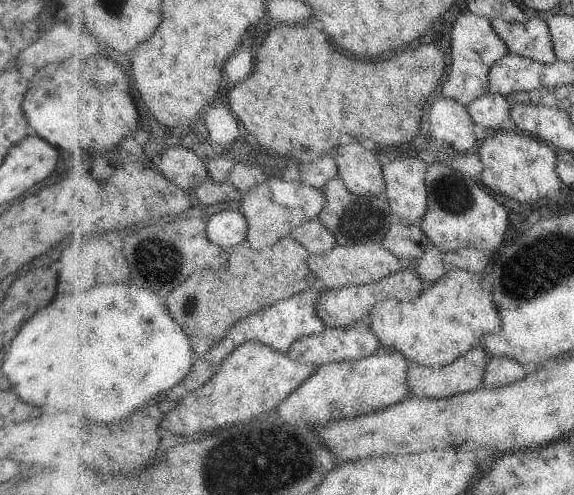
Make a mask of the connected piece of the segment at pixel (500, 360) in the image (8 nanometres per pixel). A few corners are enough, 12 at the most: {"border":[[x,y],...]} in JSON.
{"border":[[494,357],[485,388],[504,388],[531,368],[518,360]]}

